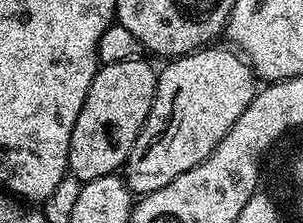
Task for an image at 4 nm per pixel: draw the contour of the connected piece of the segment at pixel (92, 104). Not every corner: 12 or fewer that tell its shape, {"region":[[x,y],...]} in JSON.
{"region":[[145,59],[96,70],[69,137],[79,181],[114,175],[149,117]]}

